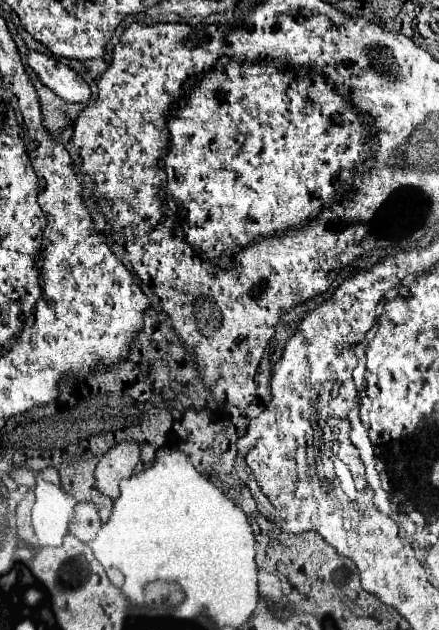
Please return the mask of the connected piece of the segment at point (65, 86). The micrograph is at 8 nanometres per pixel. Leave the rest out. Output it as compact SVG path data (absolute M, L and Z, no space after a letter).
M30 53L28 65L38 73L40 81L46 87L50 87L60 99L68 103L82 103L82 105L88 103L90 99L88 83L68 65L44 53Z

